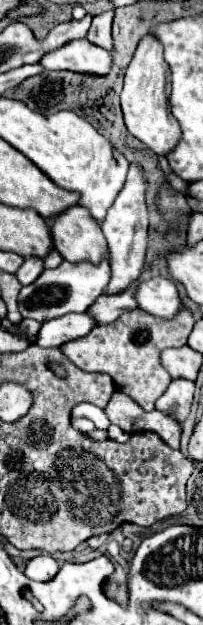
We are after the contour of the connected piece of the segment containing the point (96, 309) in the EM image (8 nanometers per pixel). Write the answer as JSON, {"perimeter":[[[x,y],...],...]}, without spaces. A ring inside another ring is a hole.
{"perimeter":[[[136,285],[124,289],[120,295],[100,295],[100,299],[96,299],[96,303],[92,303],[92,307],[88,307],[88,315],[96,315],[96,325],[112,323],[124,311],[136,307],[134,289],[136,289]]]}

